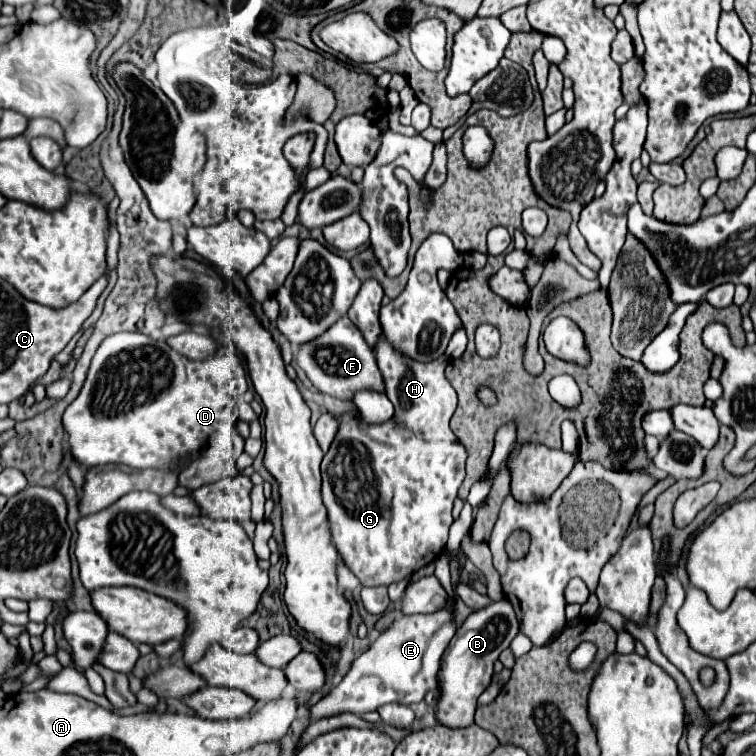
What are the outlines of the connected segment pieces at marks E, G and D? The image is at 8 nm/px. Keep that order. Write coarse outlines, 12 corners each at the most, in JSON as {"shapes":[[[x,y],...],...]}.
{"shapes":[[[454,613],[398,617],[310,721],[438,689]],[[338,417],[332,541],[364,587],[438,559],[464,445]],[[114,333],[62,417],[82,467],[236,460],[241,358]]]}

